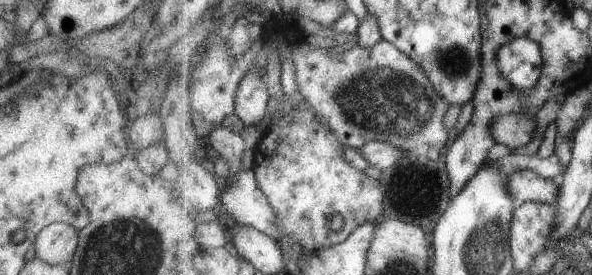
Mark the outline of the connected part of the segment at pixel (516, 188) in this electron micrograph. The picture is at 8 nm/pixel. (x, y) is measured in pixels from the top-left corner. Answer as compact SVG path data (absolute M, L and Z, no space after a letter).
M520 170L509 175L508 185L511 194L521 204L540 202L555 206L561 193L561 184L531 170Z

